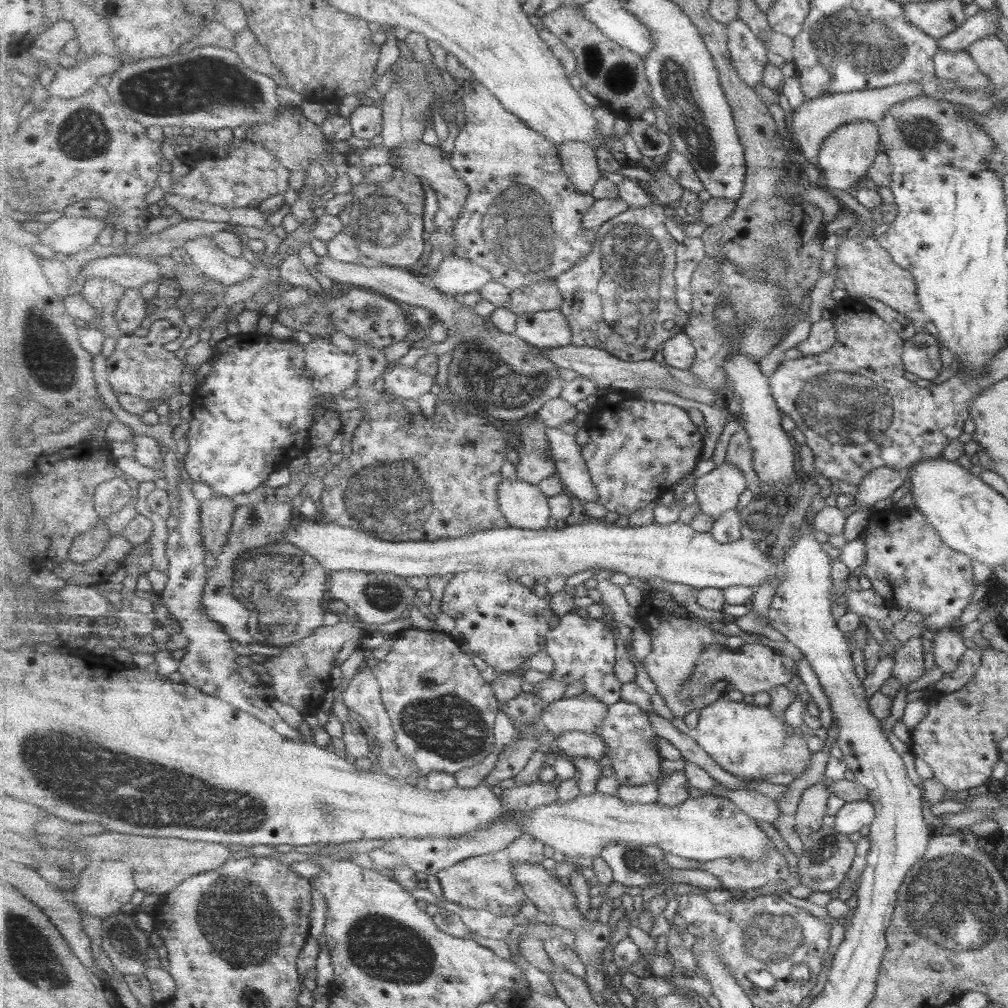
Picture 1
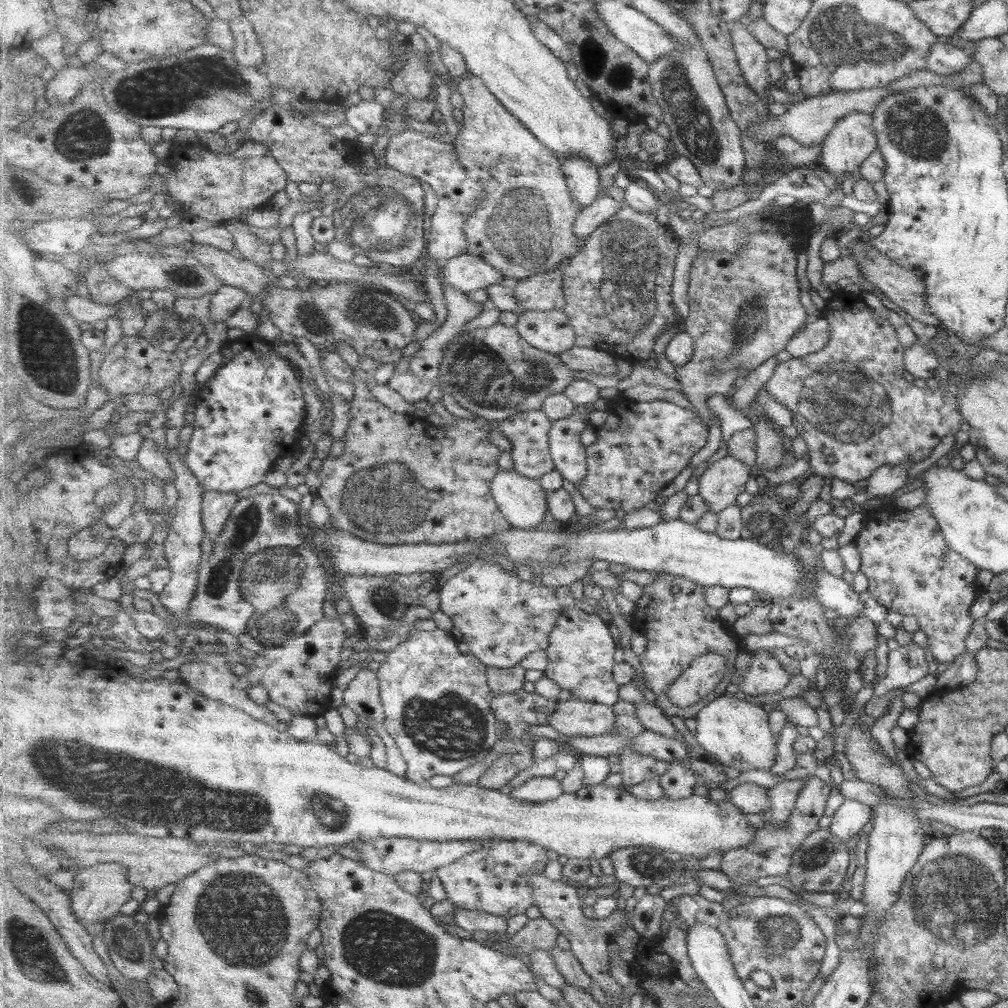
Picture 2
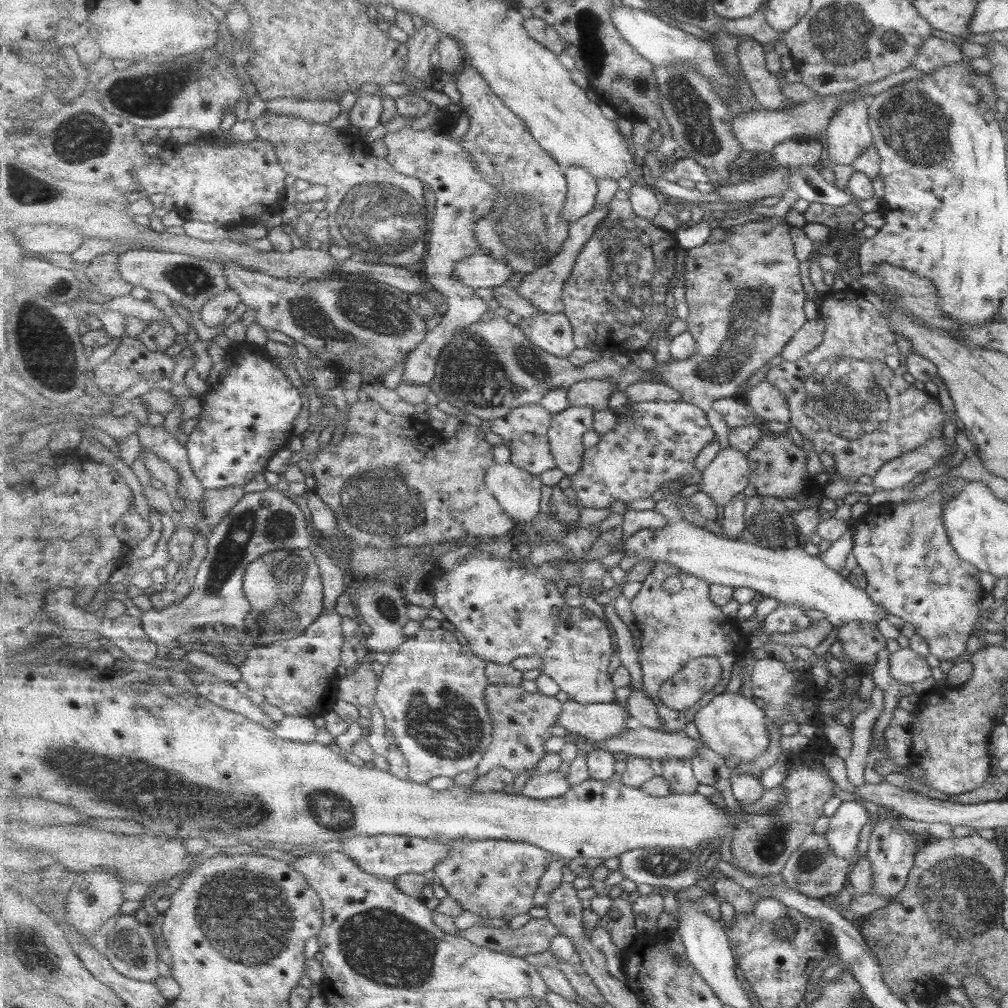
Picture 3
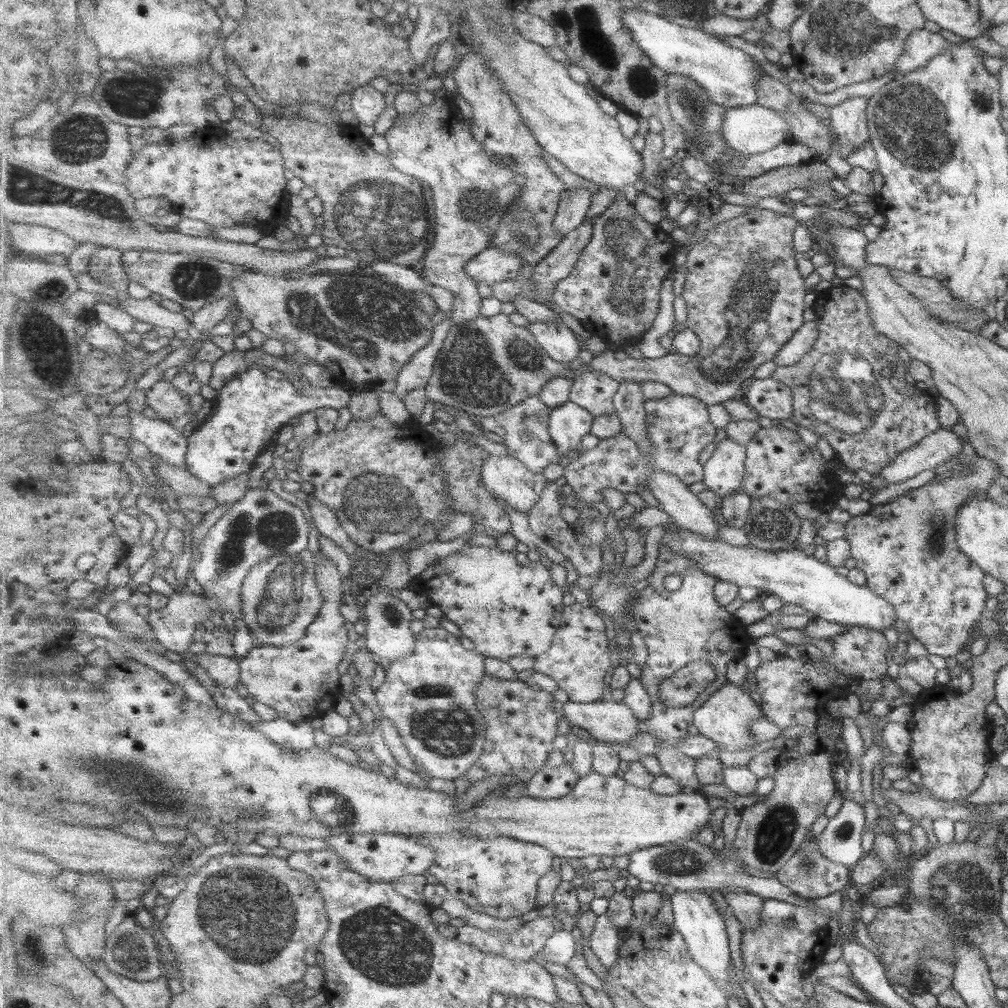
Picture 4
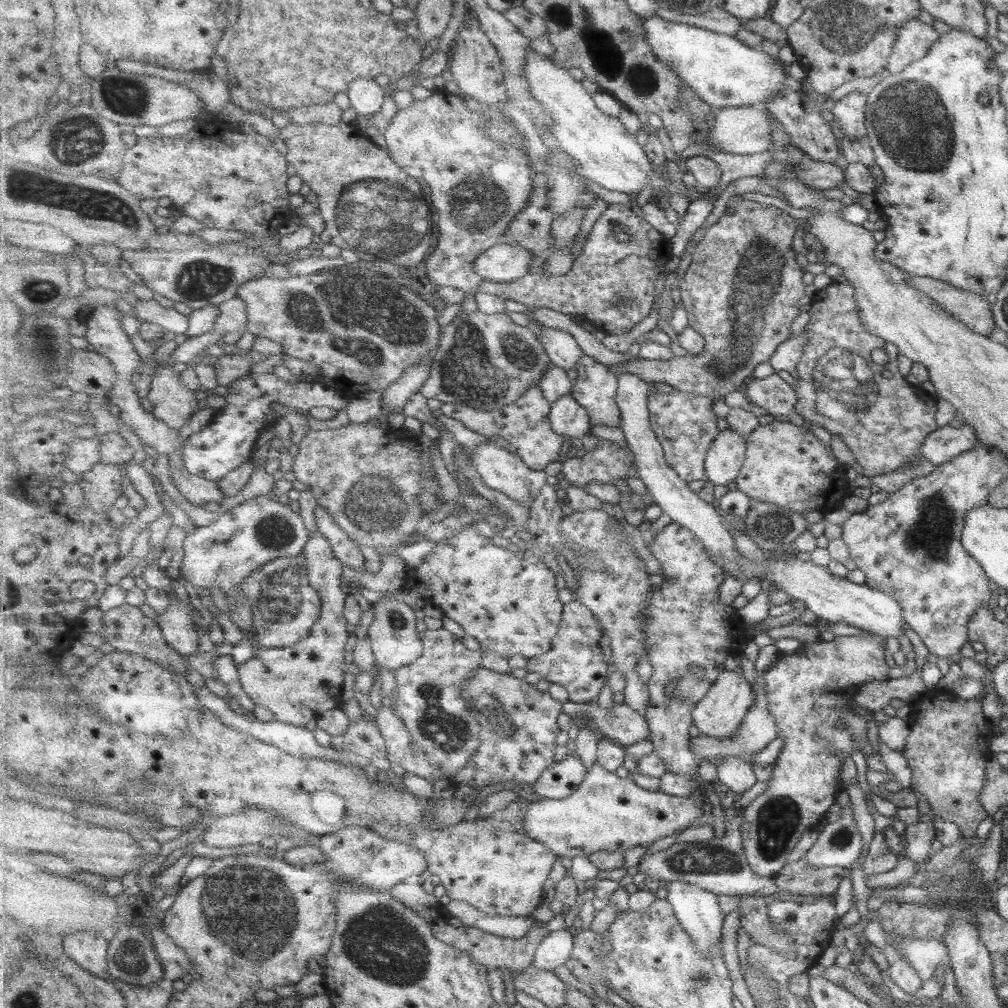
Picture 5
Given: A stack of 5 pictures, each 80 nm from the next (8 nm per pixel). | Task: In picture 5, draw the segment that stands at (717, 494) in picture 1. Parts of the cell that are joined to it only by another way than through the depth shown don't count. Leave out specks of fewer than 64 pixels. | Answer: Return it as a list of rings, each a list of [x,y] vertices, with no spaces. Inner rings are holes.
[[[728,427],[713,441],[705,461],[708,480],[715,486],[729,486],[732,481],[736,481],[744,462],[746,461],[747,441],[740,432]]]

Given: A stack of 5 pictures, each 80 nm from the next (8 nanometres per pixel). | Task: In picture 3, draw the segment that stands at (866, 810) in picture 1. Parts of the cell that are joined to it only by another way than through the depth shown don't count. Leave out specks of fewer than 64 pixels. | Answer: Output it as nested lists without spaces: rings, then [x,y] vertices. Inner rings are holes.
[[[841,802],[829,818],[829,826],[824,832],[827,846],[835,856],[849,864],[855,859],[854,856],[858,856],[857,837],[868,817],[868,812],[859,802]]]

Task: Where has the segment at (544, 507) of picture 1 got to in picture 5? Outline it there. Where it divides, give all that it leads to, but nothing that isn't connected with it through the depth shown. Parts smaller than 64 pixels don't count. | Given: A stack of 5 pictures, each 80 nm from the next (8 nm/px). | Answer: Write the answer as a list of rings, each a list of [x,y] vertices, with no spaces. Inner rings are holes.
[[[488,437],[483,445],[469,449],[473,450],[474,455],[471,458],[484,483],[489,488],[504,493],[525,507],[531,506],[532,502],[539,496],[540,490],[547,484],[548,474],[546,471],[536,471],[529,468],[518,454],[514,455],[509,450],[501,448],[497,442],[489,441]]]

